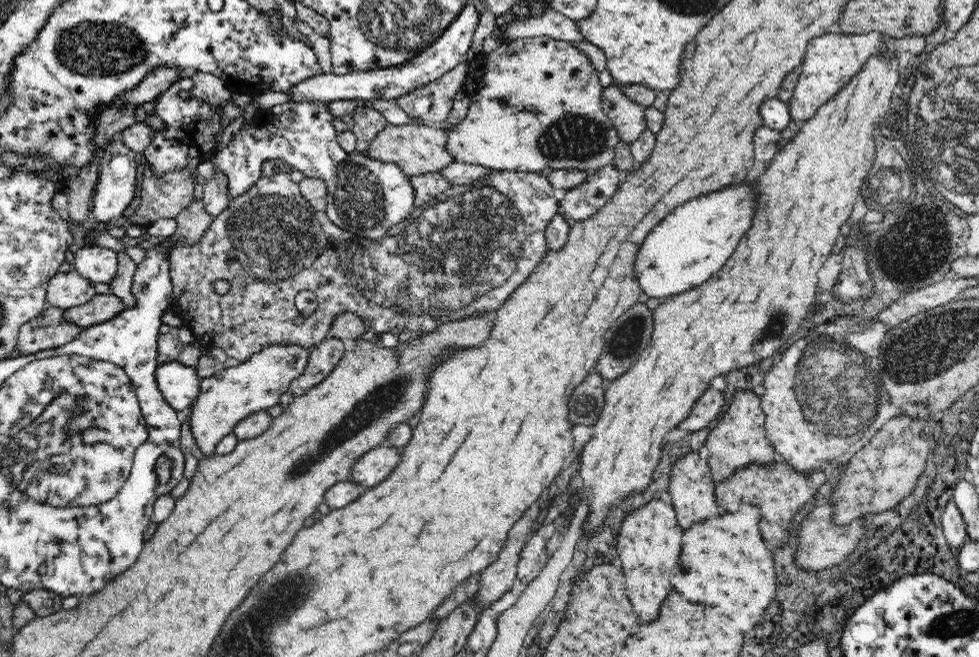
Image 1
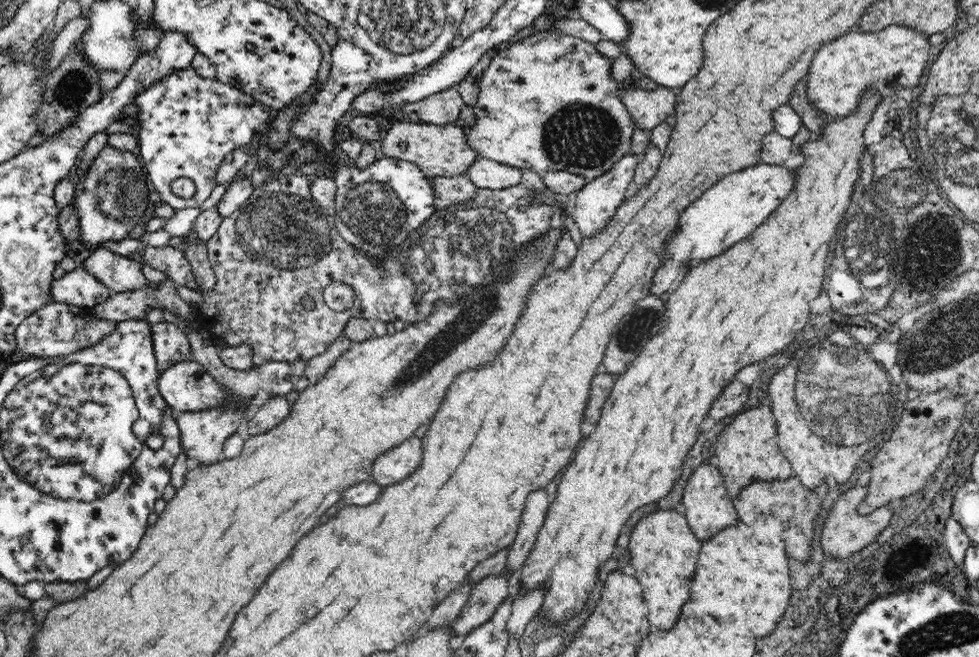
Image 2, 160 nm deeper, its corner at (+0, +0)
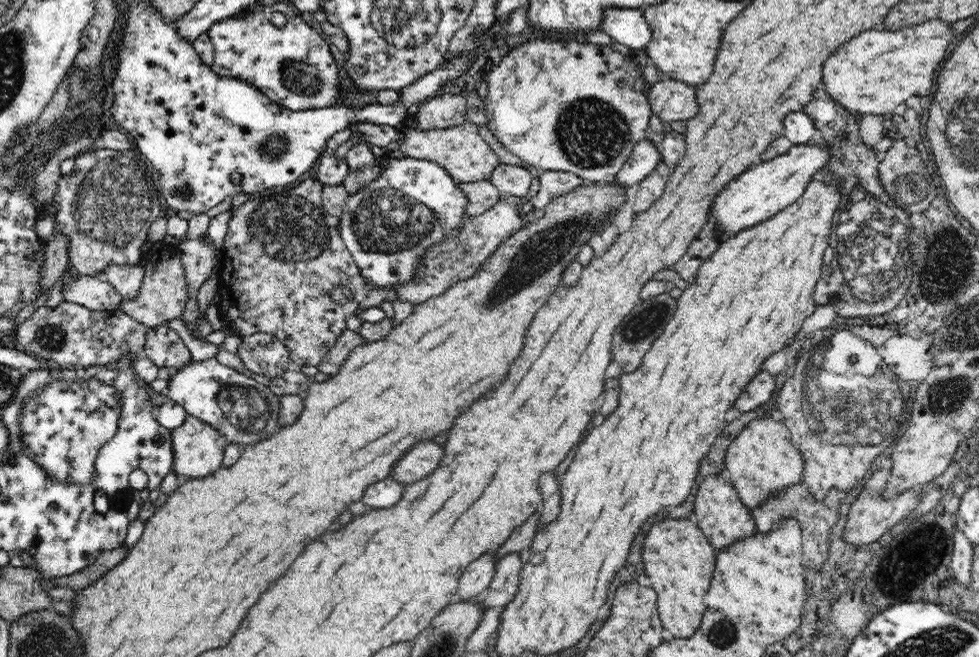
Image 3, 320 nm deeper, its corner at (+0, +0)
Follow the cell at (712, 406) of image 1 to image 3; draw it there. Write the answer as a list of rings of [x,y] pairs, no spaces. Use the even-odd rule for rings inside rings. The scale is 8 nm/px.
[[[761,371],[750,380],[732,407],[743,413],[750,412],[768,402],[770,396],[774,394],[774,388],[776,388],[776,375],[772,376],[768,371]]]

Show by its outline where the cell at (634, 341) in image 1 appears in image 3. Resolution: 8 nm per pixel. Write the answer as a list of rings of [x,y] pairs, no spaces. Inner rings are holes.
[[[666,292],[654,296],[652,300],[641,301],[622,319],[622,322],[614,331],[614,338],[612,340],[612,361],[620,364],[620,368],[622,368],[621,374],[630,374],[638,369],[642,358],[644,358],[644,355],[650,349],[650,345],[662,334],[664,326],[674,316],[676,306],[677,300]]]

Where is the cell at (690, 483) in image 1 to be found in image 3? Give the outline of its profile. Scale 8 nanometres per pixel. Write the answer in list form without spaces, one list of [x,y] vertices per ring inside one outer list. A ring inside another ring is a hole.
[[[725,474],[708,475],[697,486],[693,512],[696,514],[697,525],[714,548],[724,548],[756,534],[756,523],[750,515],[750,508],[742,503],[734,483]]]

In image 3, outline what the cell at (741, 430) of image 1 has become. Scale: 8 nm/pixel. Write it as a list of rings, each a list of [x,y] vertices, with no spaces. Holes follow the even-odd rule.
[[[764,417],[750,421],[731,442],[725,454],[725,475],[734,483],[736,492],[750,509],[758,508],[774,492],[798,484],[802,480],[804,457],[793,443],[790,429],[783,421]]]

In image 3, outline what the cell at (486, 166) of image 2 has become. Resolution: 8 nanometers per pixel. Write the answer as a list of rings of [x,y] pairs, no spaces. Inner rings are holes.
[[[500,164],[492,170],[490,174],[490,182],[504,195],[511,194],[521,198],[528,194],[530,186],[532,186],[532,178],[536,172],[532,169],[516,166]]]

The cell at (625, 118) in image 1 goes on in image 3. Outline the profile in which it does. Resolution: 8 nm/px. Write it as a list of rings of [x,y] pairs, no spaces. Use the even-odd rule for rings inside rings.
[[[665,78],[654,83],[647,92],[652,114],[670,124],[676,120],[688,120],[698,114],[696,104],[697,85],[690,86],[680,80]]]

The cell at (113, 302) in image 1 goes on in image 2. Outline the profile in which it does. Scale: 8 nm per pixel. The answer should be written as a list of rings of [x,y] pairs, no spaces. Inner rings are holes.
[[[166,277],[164,282],[152,283],[133,291],[112,292],[104,302],[90,309],[98,319],[118,323],[124,320],[147,320],[148,308],[161,308],[188,319],[191,307],[178,295],[176,285]]]

